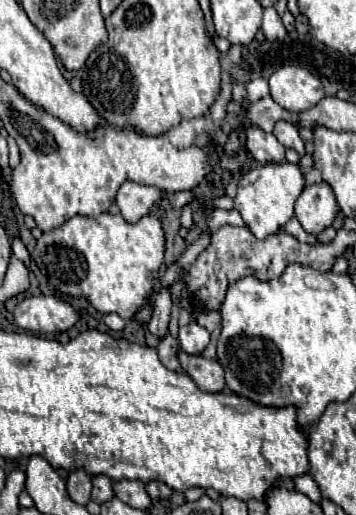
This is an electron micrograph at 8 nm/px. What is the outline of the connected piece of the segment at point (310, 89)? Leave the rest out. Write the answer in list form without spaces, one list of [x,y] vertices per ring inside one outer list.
[[[281,66],[269,78],[271,98],[293,112],[313,108],[325,94],[319,76],[301,66]]]

